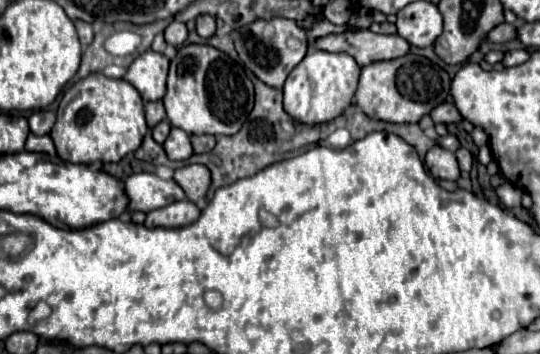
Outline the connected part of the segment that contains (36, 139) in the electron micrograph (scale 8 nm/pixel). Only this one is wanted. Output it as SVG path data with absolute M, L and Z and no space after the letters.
M30 134L28 140L26 140L26 150L28 152L44 152L48 156L56 156L56 148L54 148L54 142L52 142L50 136Z

